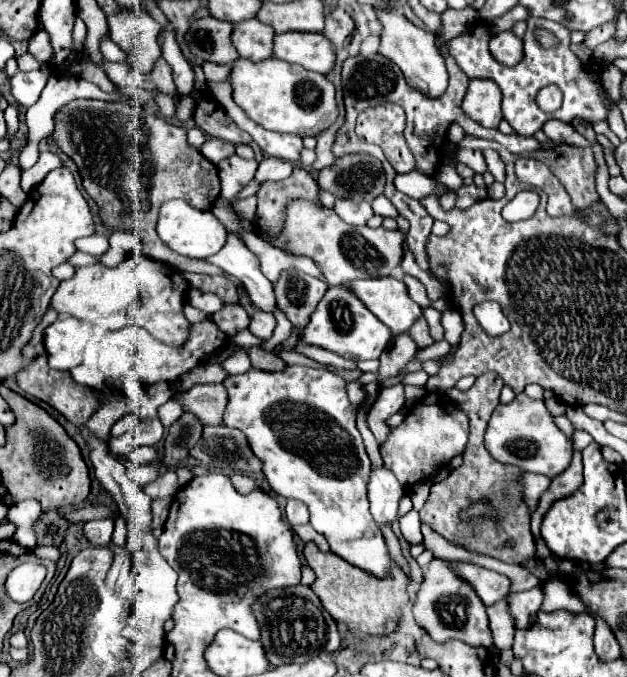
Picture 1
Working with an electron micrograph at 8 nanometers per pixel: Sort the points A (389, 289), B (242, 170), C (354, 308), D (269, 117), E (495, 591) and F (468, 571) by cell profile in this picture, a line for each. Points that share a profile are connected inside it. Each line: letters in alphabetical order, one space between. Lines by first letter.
A
B
C
D
E F

